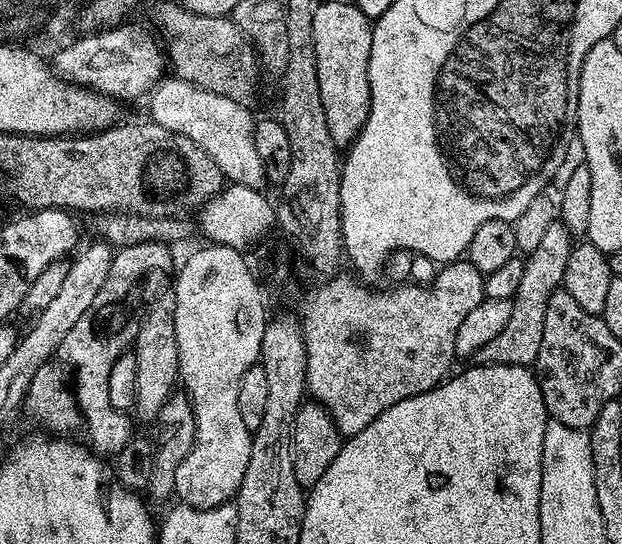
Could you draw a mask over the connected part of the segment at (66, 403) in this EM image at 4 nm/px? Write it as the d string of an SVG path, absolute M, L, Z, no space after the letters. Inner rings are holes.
M142 242L138 246L119 249L113 255L110 274L106 274L106 282L102 290L98 290L98 298L94 298L90 310L86 310L86 314L82 314L82 318L74 322L70 334L62 338L62 342L56 347L50 359L42 362L42 366L38 366L30 382L26 409L28 408L29 414L44 427L41 429L52 434L67 434L72 438L83 438L90 445L91 451L105 458L115 457L116 453L123 450L134 439L133 421L129 413L119 412L114 410L114 406L110 406L110 394L106 390L106 382L110 382L110 368L114 366L114 362L118 362L118 358L135 345L136 335L150 305L163 293L160 291L163 290L164 283L167 280L169 283L174 272L172 252L173 249L167 244Z

